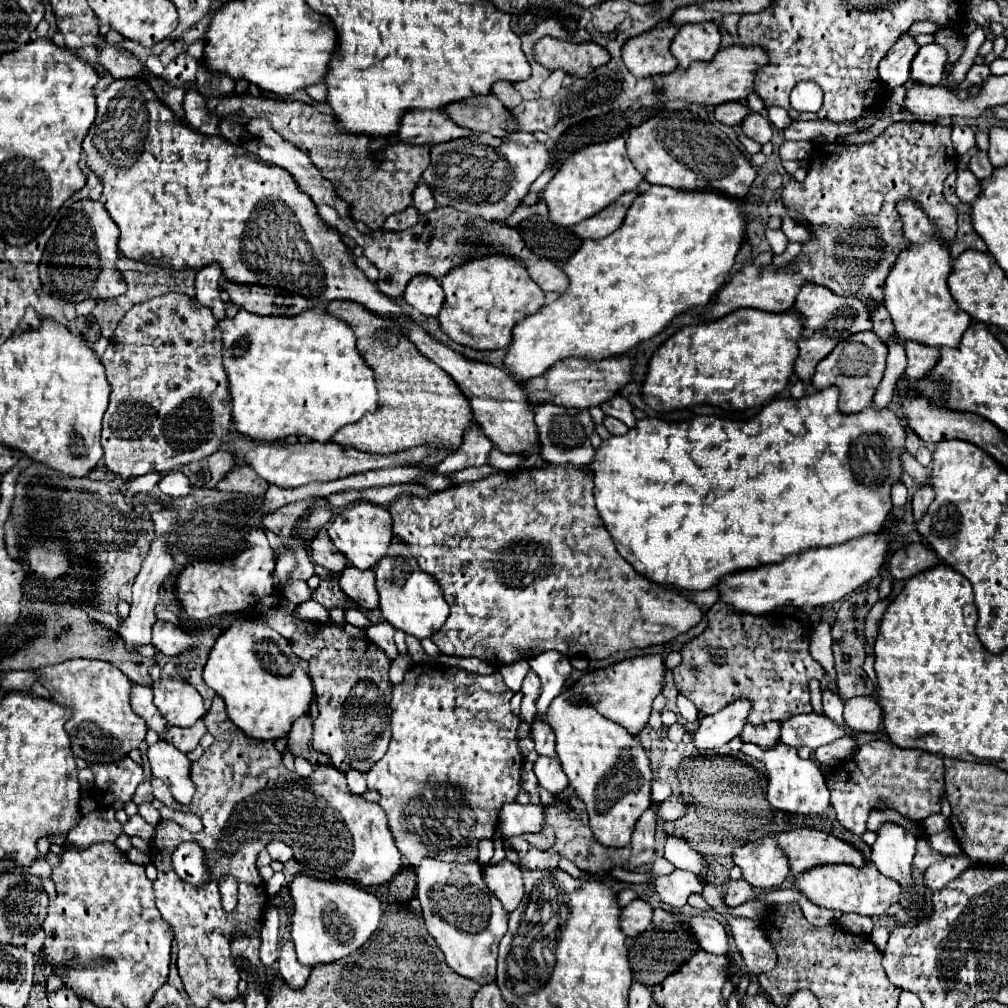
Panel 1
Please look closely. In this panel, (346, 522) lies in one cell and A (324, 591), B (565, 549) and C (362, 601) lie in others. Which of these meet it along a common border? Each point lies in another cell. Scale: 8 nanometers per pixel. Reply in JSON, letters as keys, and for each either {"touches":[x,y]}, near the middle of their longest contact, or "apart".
{"A":"apart","B":{"touches":[391,521]},"C":{"touches":[360,569]}}

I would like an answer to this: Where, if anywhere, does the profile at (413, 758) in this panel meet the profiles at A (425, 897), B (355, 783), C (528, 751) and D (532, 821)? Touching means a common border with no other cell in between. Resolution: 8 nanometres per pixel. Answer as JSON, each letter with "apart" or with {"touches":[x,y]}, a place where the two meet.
{"A":{"touches":[445,861]},"B":{"touches":[365,780]},"C":{"touches":[521,753]},"D":{"touches":[499,813]}}

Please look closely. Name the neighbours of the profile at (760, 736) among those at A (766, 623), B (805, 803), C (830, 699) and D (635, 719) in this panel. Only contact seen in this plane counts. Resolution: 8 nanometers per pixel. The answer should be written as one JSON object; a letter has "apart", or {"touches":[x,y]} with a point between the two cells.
{"A":{"touches":[764,723]},"B":{"touches":[761,747]},"C":"apart","D":"apart"}

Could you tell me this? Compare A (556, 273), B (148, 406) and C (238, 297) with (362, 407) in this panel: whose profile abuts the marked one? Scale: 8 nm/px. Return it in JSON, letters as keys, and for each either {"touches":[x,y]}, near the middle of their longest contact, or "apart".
{"A":"apart","B":{"touches":[226,374]},"C":{"touches":[274,314]}}

